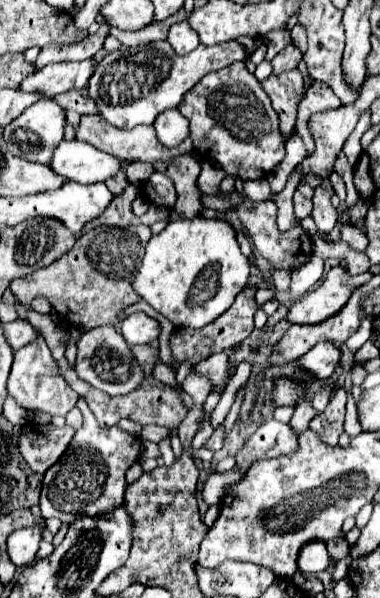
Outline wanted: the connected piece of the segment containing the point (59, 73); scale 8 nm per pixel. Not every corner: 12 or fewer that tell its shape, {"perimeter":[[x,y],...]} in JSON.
{"perimeter":[[94,59],[50,63],[22,91],[46,97],[84,87]]}

